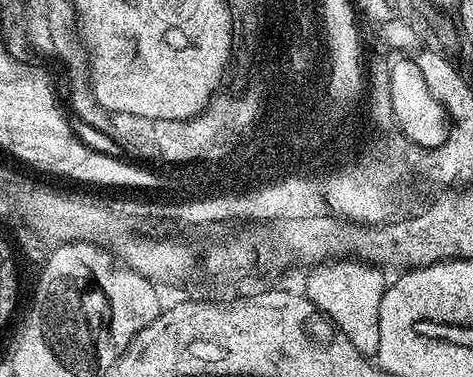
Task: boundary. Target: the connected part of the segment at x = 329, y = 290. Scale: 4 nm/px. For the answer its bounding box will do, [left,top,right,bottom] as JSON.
[304,258,386,358]

